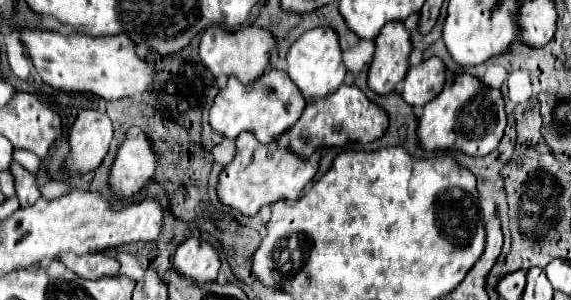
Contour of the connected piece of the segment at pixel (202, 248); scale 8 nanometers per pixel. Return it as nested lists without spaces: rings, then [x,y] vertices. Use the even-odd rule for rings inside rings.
[[[201,238],[185,240],[175,252],[173,268],[189,278],[215,280],[219,266],[221,266],[219,250]]]

